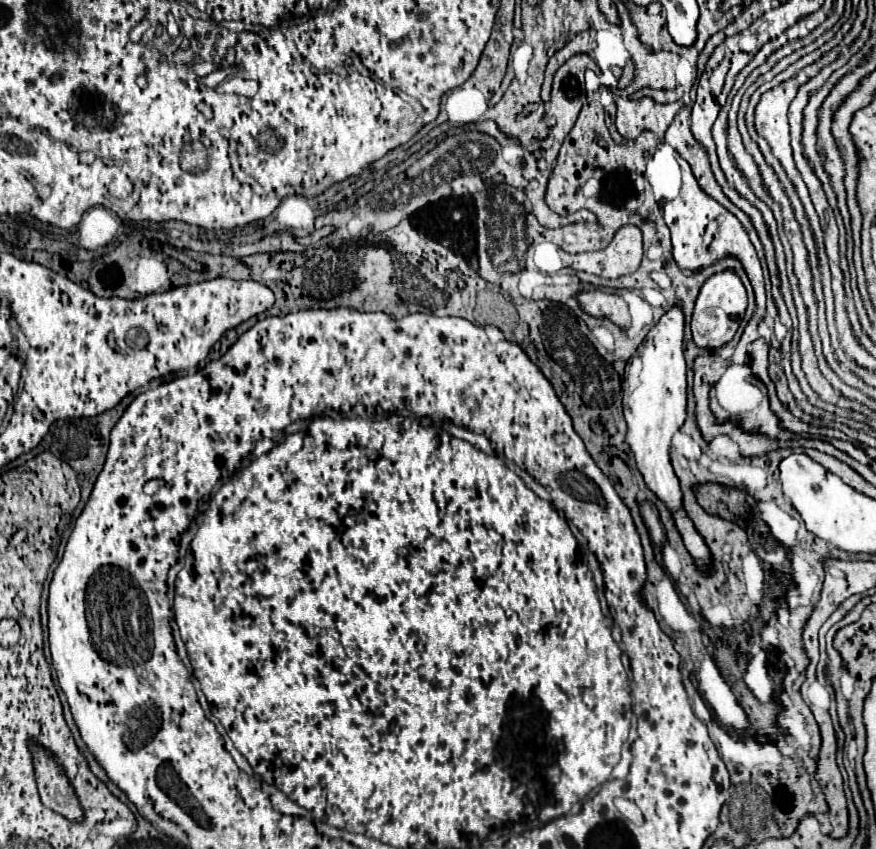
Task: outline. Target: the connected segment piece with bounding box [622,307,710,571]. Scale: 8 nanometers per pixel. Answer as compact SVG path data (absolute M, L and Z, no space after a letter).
M672 307L646 335L636 353L628 359L622 395L624 395L624 417L628 421L628 445L634 451L636 465L646 481L646 485L666 503L672 511L678 531L684 537L686 549L696 559L702 571L710 565L710 551L704 539L694 529L682 507L682 491L678 485L678 477L670 465L670 439L682 427L686 419L686 361L682 353L682 337L684 337L684 315L680 307Z

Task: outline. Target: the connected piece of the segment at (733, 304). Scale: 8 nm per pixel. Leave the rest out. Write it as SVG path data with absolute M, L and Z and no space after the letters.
M732 271L712 275L712 279L708 279L700 289L694 305L692 323L690 323L694 343L704 349L720 349L724 343L728 343L734 337L744 317L744 311L746 311L746 289L738 279L738 275L734 275Z

